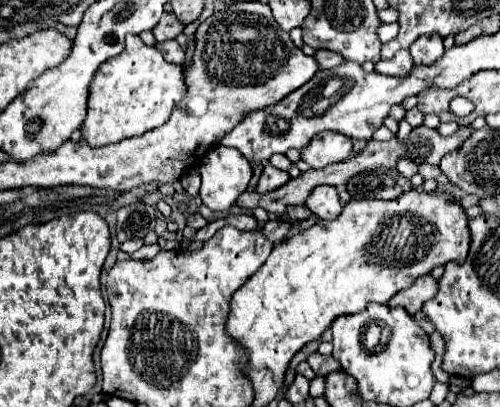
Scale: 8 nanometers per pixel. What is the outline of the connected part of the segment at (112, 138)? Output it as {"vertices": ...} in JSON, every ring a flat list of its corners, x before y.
{"vertices":[[129,34,127,48,117,58,105,62,101,72,97,72,93,78,81,136,95,148,139,136,147,130,153,130,155,126,165,124,171,116,171,110,185,94,187,84,183,68,179,64,167,62,155,46,147,46,139,36]]}

